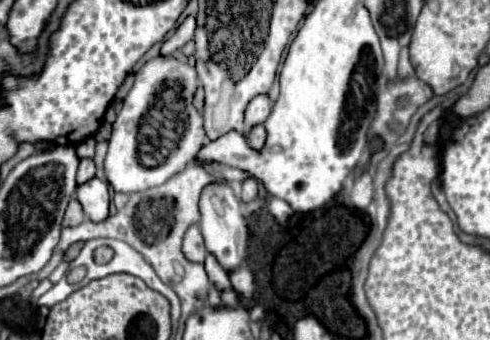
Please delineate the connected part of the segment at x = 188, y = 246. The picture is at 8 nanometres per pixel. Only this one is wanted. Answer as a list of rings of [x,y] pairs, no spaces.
[[[194,224],[186,230],[184,234],[184,244],[182,244],[182,252],[190,262],[204,262],[206,258],[206,246],[200,234],[200,228]]]

